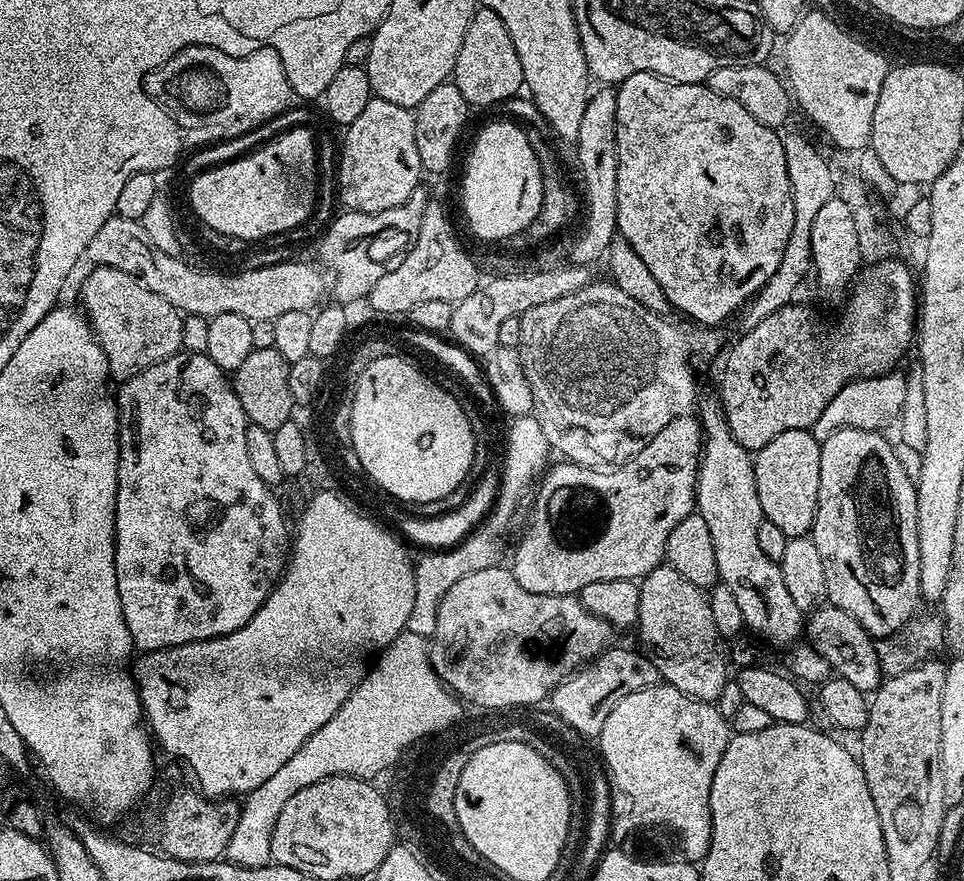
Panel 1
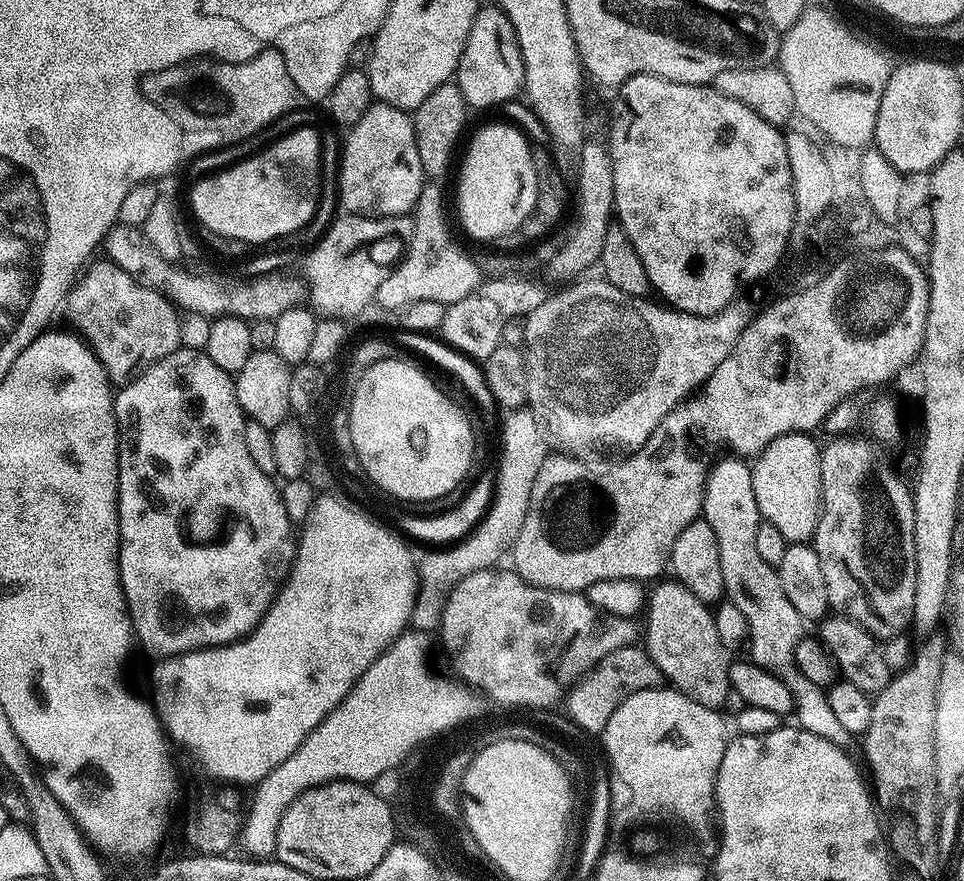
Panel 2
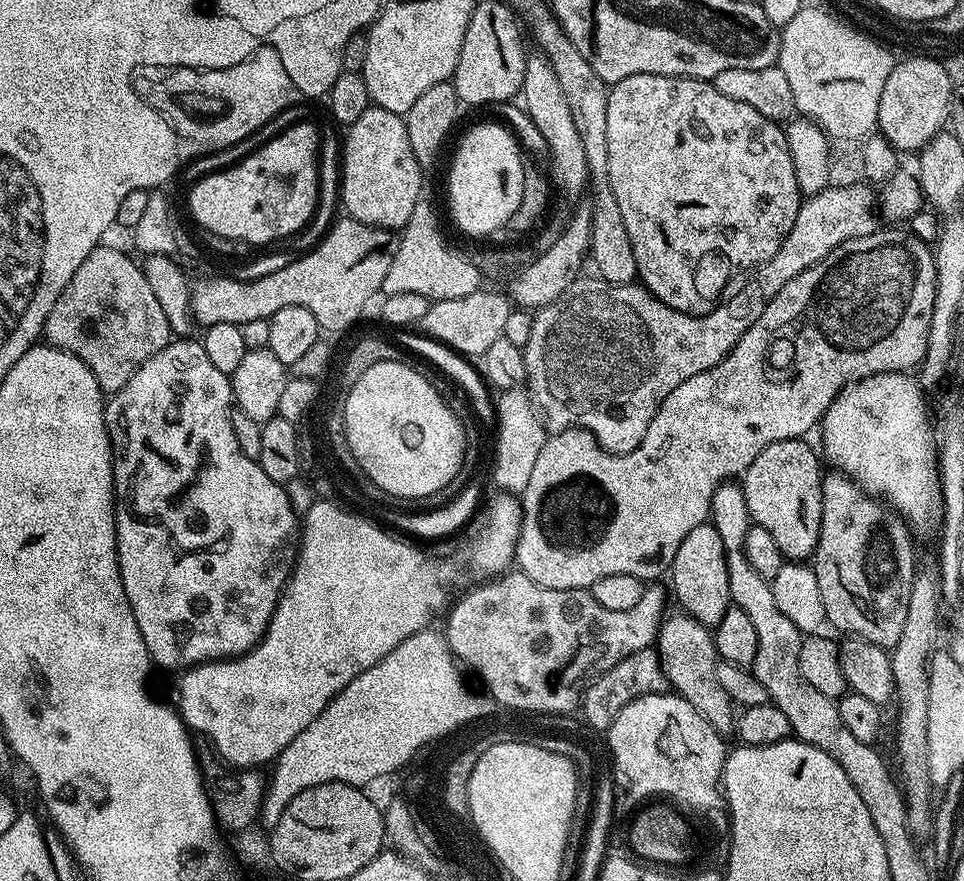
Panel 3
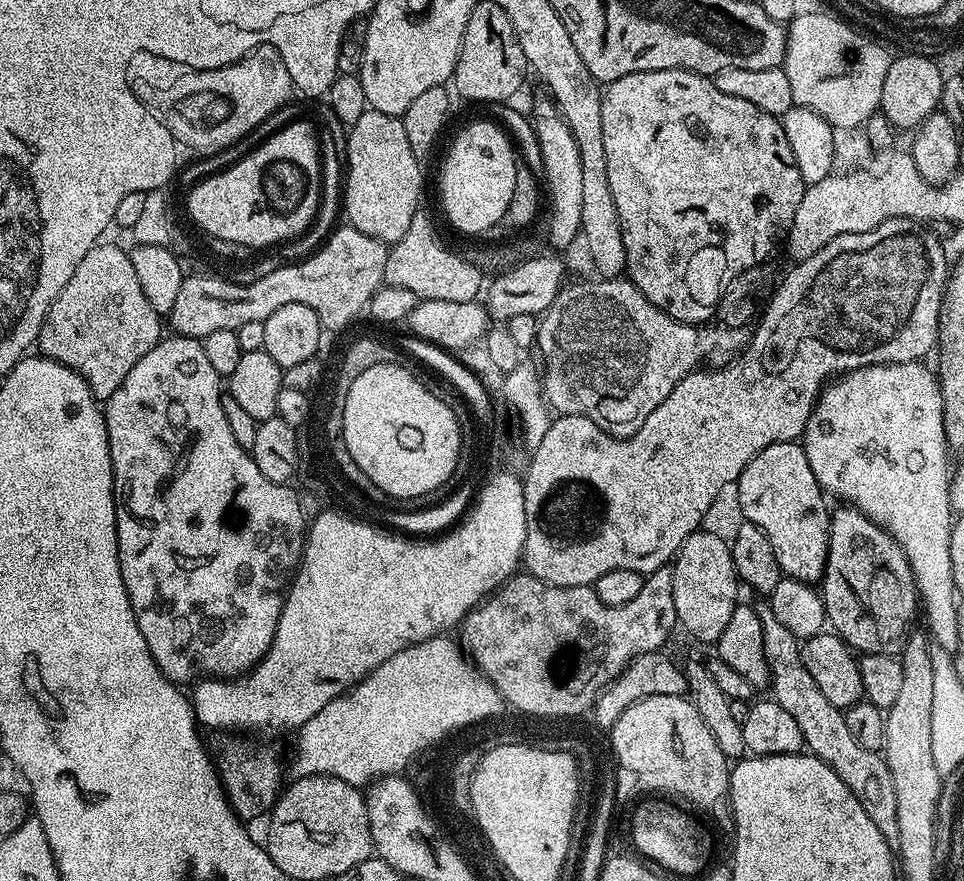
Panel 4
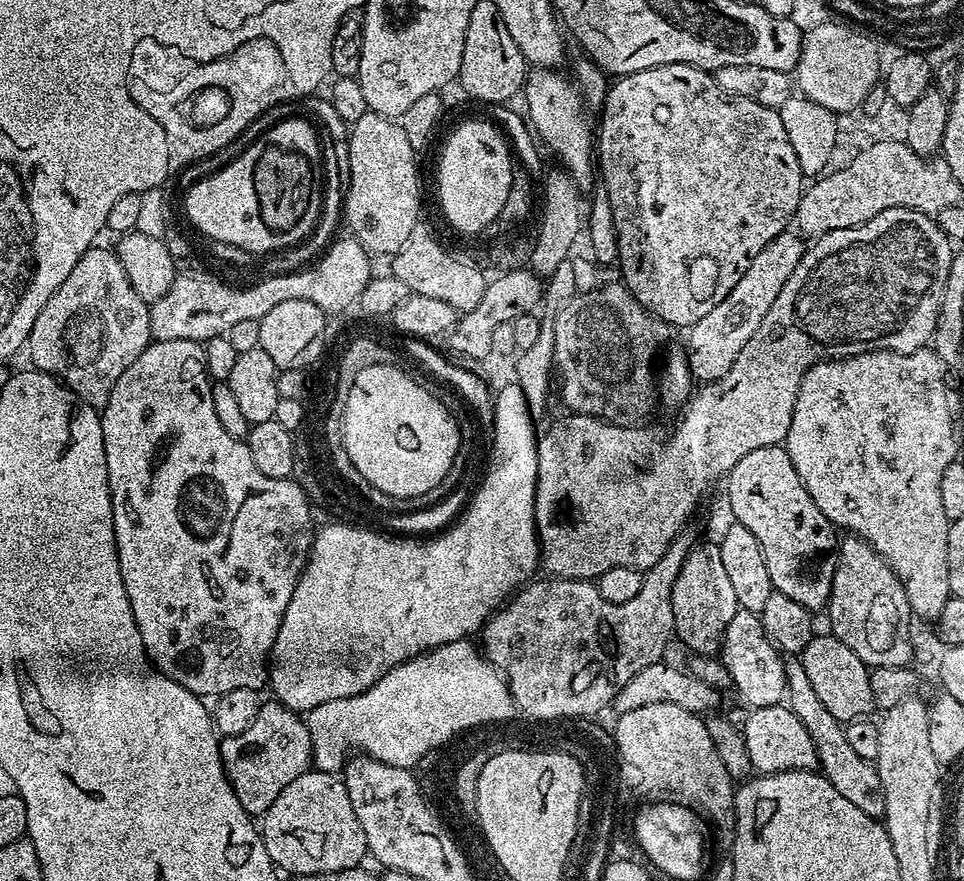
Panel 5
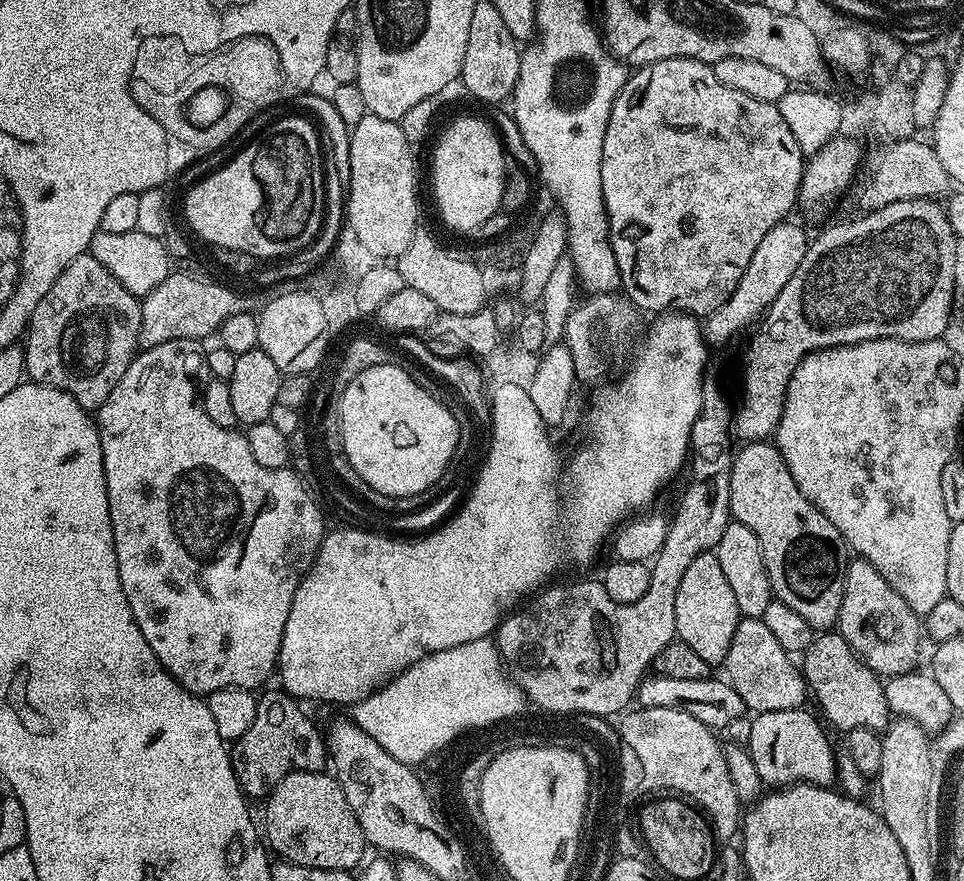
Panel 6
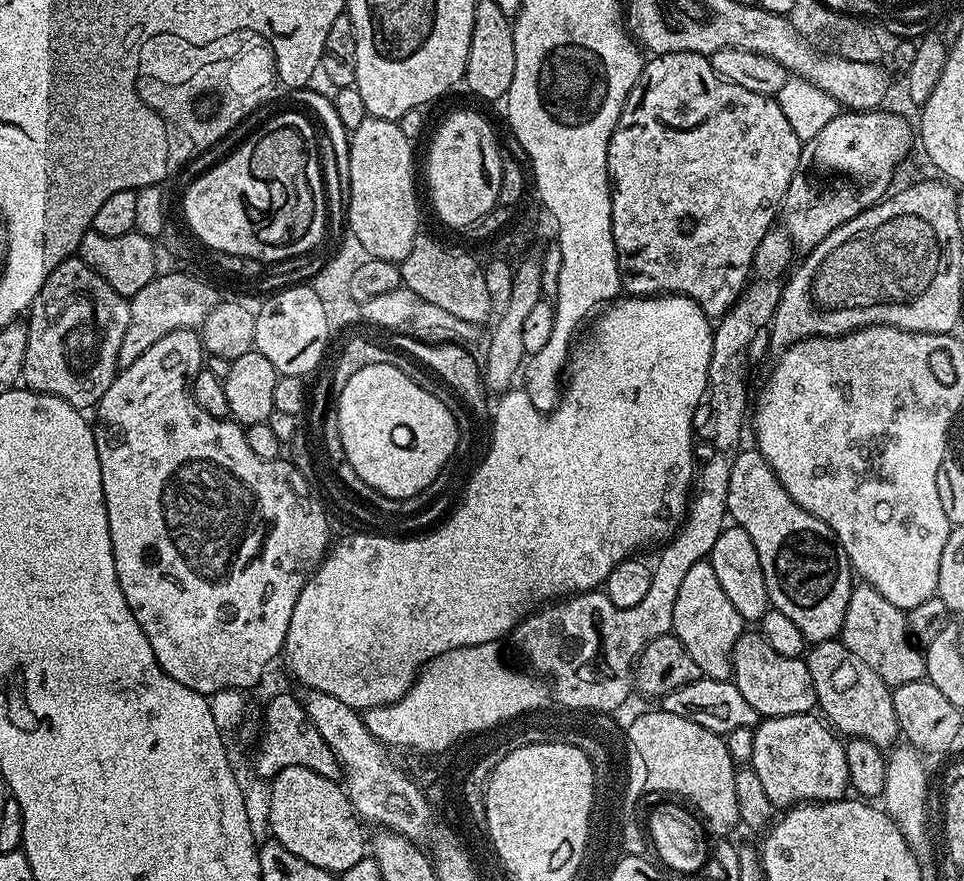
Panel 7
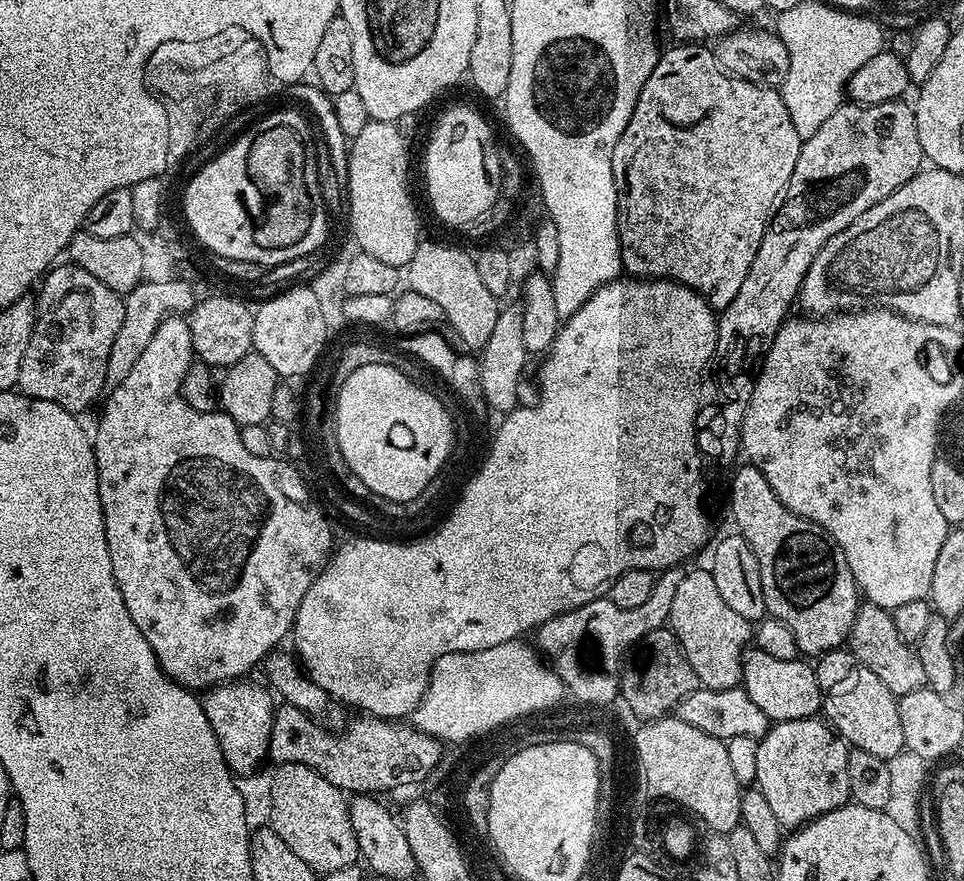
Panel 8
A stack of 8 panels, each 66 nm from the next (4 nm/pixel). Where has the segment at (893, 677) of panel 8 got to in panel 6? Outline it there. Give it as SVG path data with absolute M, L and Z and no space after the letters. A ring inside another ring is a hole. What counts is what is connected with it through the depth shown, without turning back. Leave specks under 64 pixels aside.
M866 559L848 561L838 631L866 667L881 678L906 674L919 665L916 663L920 660L921 617L906 606L906 598L895 592Z

